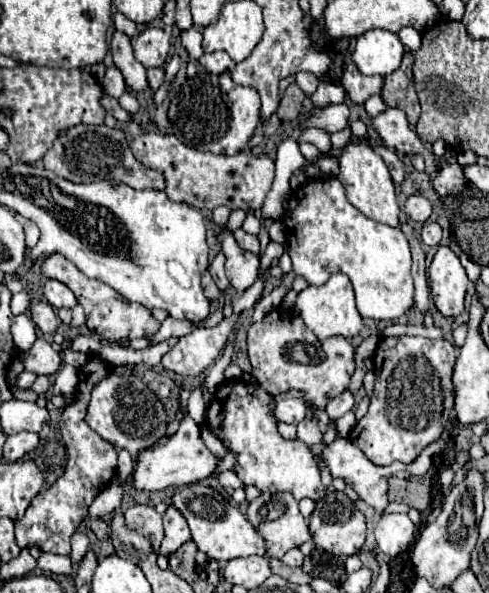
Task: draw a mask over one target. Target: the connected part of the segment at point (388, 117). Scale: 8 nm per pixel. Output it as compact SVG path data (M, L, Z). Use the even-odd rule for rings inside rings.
M387 107L383 113L379 113L371 119L371 125L375 127L375 131L383 139L383 143L387 147L395 149L397 153L407 155L407 157L411 157L415 153L423 153L423 143L417 137L417 133L409 129L407 117L401 109Z

